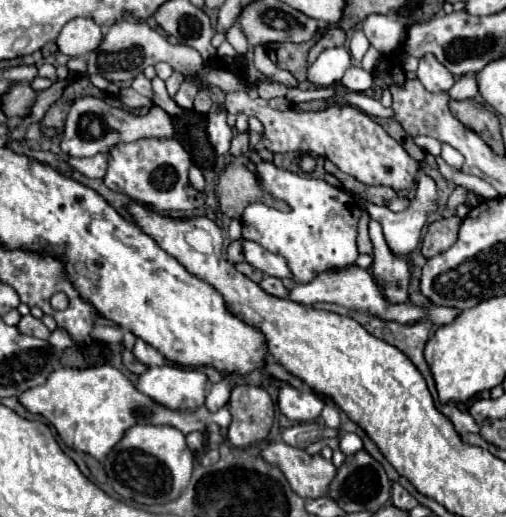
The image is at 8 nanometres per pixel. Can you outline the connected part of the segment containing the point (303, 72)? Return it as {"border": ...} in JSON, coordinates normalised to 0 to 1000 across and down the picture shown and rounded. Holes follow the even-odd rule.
{"border":[[[615,81],[607,85],[532,85],[532,108],[551,128],[571,135],[583,151],[607,151],[607,101]],[[551,89],[551,93],[547,93]]]}

